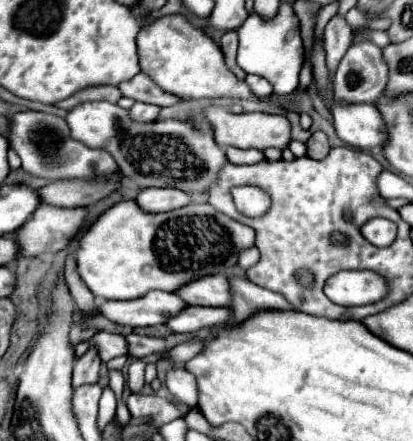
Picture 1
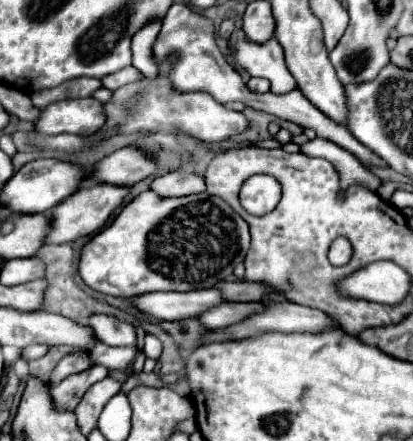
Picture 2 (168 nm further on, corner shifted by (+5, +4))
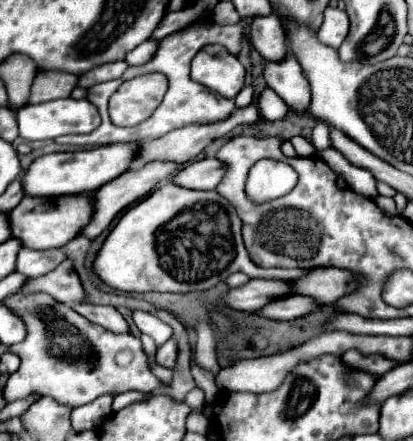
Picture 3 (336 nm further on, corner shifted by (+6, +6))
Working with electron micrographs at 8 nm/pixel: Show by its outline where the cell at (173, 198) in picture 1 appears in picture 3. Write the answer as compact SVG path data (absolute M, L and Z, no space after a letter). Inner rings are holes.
M215 157L189 163L175 177L173 183L187 189L215 189L225 175L225 165Z

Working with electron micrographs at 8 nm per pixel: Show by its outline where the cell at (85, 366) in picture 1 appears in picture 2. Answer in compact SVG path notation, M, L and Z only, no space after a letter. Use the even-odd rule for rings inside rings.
M94 365L92 369L68 375L56 387L52 387L52 397L60 409L72 409L74 411L74 407L82 399L84 391L90 385L102 381L106 375L108 375L108 369L102 365Z

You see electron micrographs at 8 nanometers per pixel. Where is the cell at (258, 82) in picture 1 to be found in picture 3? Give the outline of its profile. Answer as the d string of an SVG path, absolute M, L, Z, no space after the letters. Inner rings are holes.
M265 89L261 93L257 107L259 107L261 115L271 122L283 119L289 113L289 107L285 105L285 101L281 101L281 97L277 97L277 93L273 93L273 89Z

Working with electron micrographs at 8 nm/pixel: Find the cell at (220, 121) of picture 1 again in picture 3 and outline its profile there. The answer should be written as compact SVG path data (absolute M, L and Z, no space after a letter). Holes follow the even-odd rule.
M243 21L235 23L235 25L217 25L217 23L197 25L197 23L191 23L185 29L167 35L165 39L159 41L159 47L157 47L151 61L147 61L143 65L137 65L137 67L129 67L121 79L99 83L99 85L93 85L93 87L87 89L87 99L97 105L97 109L101 113L101 119L103 119L99 129L95 129L91 135L63 135L63 137L57 137L55 141L63 143L63 145L77 145L77 147L99 147L99 145L111 145L111 143L143 143L143 141L149 141L149 139L163 137L165 133L169 133L173 129L181 129L181 127L185 127L189 123L213 123L213 121L221 121L221 119L229 117L229 113L235 109L235 103L221 97L221 95L217 95L217 93L213 93L213 91L207 91L207 87L191 81L189 67L191 67L191 59L195 57L195 53L201 47L209 45L209 43L221 43L231 53L239 55L241 39L245 35L243 27L245 27ZM147 71L159 71L169 79L169 89L167 89L161 105L157 107L157 111L147 121L143 121L143 123L139 123L135 127L117 127L117 125L113 125L109 121L109 115L107 115L107 101L113 95L115 87L119 87L121 81L133 79L133 77L143 75ZM97 139L101 139L101 141L97 141ZM107 139L113 139L113 141L107 141Z

